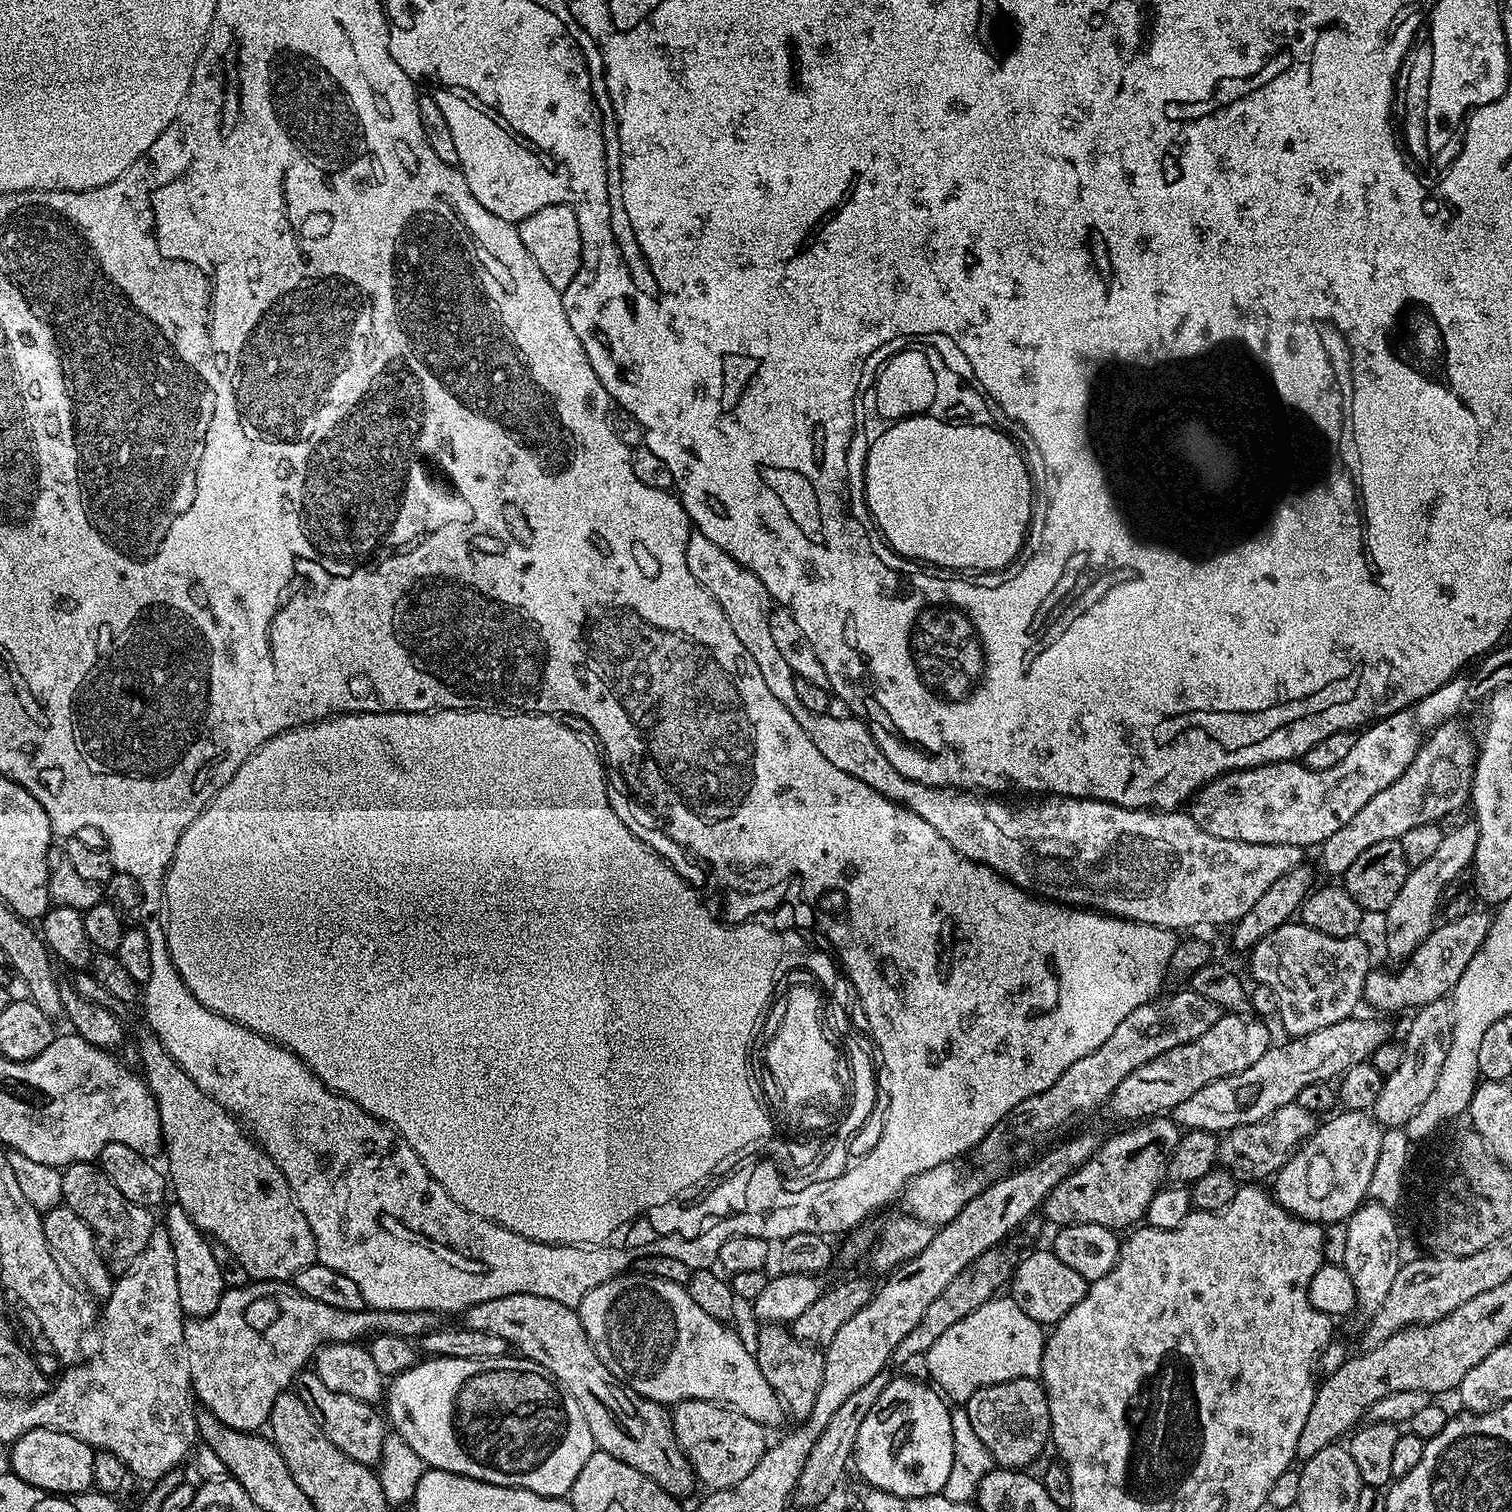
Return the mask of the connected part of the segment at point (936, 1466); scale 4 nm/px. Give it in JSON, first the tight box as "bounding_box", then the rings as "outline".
{"bounding_box":[854,1378,954,1498],"outline":[[[893,1378],[870,1406],[870,1414],[858,1430],[854,1453],[854,1465],[869,1489],[902,1498],[943,1493],[954,1462],[952,1412],[944,1405],[943,1395],[928,1384]]]}

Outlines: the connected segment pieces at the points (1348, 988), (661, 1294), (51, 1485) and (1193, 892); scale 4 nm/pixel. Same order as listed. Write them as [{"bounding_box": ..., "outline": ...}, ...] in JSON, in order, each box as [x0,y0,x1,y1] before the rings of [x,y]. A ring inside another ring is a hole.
[{"bounding_box":[1251,922,1370,1037],"outline":[[[1287,922],[1278,926],[1272,933],[1266,934],[1251,948],[1252,976],[1256,984],[1265,984],[1278,994],[1280,1011],[1278,1020],[1284,1023],[1289,1037],[1305,1036],[1314,1030],[1334,1026],[1334,1022],[1353,1019],[1356,1007],[1364,1000],[1364,987],[1370,971],[1368,948],[1360,941],[1359,935],[1346,938],[1334,938],[1322,934],[1303,922]]]},{"bounding_box":[578,1275,786,1426],"outline":[[[615,1275],[594,1290],[585,1292],[578,1311],[598,1358],[621,1382],[633,1388],[637,1396],[657,1400],[665,1406],[675,1405],[681,1400],[711,1400],[714,1404],[746,1414],[746,1418],[754,1418],[754,1422],[765,1426],[786,1420],[784,1402],[774,1386],[766,1382],[766,1374],[762,1374],[753,1349],[749,1345],[747,1348],[740,1341],[739,1334],[727,1328],[729,1325],[725,1321],[702,1310],[702,1306],[690,1298],[685,1285],[666,1282],[657,1276]]]},{"bounding_box":[10,1428,96,1494],"outline":[[[30,1428],[10,1445],[11,1471],[18,1477],[49,1494],[83,1494],[93,1487],[92,1475],[96,1452],[92,1445],[65,1432],[49,1428]]]},{"bounding_box":[686,534,1302,930],"outline":[[[699,534],[689,535],[688,545],[686,546],[686,566],[690,570],[690,574],[694,574],[694,578],[698,583],[711,594],[714,602],[718,602],[718,606],[722,606],[722,614],[726,614],[726,622],[730,622],[730,630],[734,630],[734,634],[738,634],[738,642],[742,642],[742,646],[746,646],[746,654],[750,654],[750,658],[754,658],[754,662],[758,666],[758,670],[761,672],[770,694],[774,694],[774,698],[778,698],[778,702],[782,702],[782,706],[786,706],[786,710],[790,710],[790,714],[794,714],[798,726],[802,726],[802,730],[806,730],[806,738],[810,738],[810,742],[814,742],[814,746],[818,746],[819,752],[832,765],[838,766],[838,770],[846,770],[846,774],[866,782],[866,786],[870,786],[886,799],[894,801],[895,804],[901,804],[903,808],[908,808],[914,814],[918,814],[918,818],[926,818],[926,822],[930,822],[930,826],[934,826],[934,830],[938,830],[938,834],[942,838],[946,838],[946,842],[950,842],[950,846],[954,846],[954,850],[961,852],[967,860],[974,860],[977,864],[984,864],[987,868],[991,868],[993,872],[999,872],[1001,877],[1011,880],[1013,884],[1018,884],[1025,890],[1041,888],[1045,892],[1045,894],[1043,893],[1045,897],[1051,898],[1056,902],[1065,902],[1074,906],[1087,906],[1089,909],[1099,910],[1101,913],[1111,914],[1113,917],[1122,920],[1134,920],[1137,924],[1153,924],[1159,928],[1181,930],[1180,928],[1196,928],[1199,924],[1229,923],[1228,925],[1231,925],[1233,922],[1237,922],[1258,902],[1258,898],[1261,898],[1266,890],[1270,890],[1270,886],[1274,885],[1275,881],[1282,878],[1291,868],[1302,864],[1302,858],[1300,858],[1302,852],[1299,848],[1289,844],[1251,844],[1250,842],[1230,842],[1226,838],[1214,838],[1214,834],[1206,834],[1206,830],[1202,830],[1202,826],[1194,823],[1191,815],[1184,810],[1123,808],[1105,800],[1083,800],[1081,796],[1053,796],[1051,794],[1045,795],[1043,798],[1028,798],[1025,804],[1007,804],[1006,801],[1000,800],[1004,798],[993,798],[991,795],[977,794],[972,790],[935,788],[922,782],[914,782],[910,778],[898,774],[898,770],[894,770],[894,766],[890,766],[890,762],[886,762],[886,754],[882,754],[878,742],[872,737],[871,728],[863,720],[851,714],[832,716],[833,714],[828,712],[811,712],[806,710],[806,706],[802,706],[797,692],[794,691],[794,686],[798,682],[797,677],[792,675],[790,666],[786,666],[786,658],[782,658],[782,654],[778,654],[778,646],[774,646],[774,637],[770,634],[770,618],[768,615],[772,612],[773,605],[770,603],[768,591],[764,583],[749,568],[743,568],[733,556],[726,554],[726,550],[714,546],[714,542],[710,542],[710,538]]]}]

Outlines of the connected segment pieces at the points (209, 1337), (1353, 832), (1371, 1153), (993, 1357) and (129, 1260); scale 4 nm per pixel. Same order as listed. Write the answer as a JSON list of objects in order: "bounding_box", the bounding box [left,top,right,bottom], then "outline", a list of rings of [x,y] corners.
[{"bounding_box":[184,1280,440,1433],"outline":[[[257,1280],[244,1288],[225,1290],[214,1314],[189,1319],[184,1325],[184,1352],[188,1356],[195,1399],[212,1412],[218,1422],[239,1432],[259,1433],[267,1425],[276,1399],[293,1387],[296,1377],[313,1363],[316,1353],[325,1344],[351,1344],[374,1336],[421,1338],[439,1329],[440,1320],[434,1312],[399,1312],[367,1306],[362,1310],[334,1310],[334,1306],[306,1298],[295,1283]]]},{"bounding_box":[1319,722,1478,878],"outline":[[[1449,722],[1439,728],[1431,729],[1421,743],[1414,762],[1406,766],[1404,773],[1394,782],[1390,782],[1386,790],[1380,790],[1378,794],[1374,794],[1374,798],[1370,798],[1370,802],[1366,802],[1366,806],[1362,806],[1362,810],[1358,810],[1358,814],[1354,814],[1354,818],[1346,822],[1346,826],[1342,826],[1342,830],[1334,830],[1334,834],[1330,834],[1330,838],[1326,838],[1323,844],[1319,845],[1320,864],[1330,875],[1336,878],[1343,877],[1344,872],[1358,858],[1358,854],[1362,854],[1362,850],[1370,850],[1370,846],[1375,846],[1377,842],[1401,840],[1403,835],[1414,826],[1443,821],[1443,816],[1448,816],[1451,812],[1458,811],[1463,804],[1469,803],[1472,794],[1472,779],[1476,773],[1478,744],[1474,736],[1472,740],[1471,734],[1458,723]]]},{"bounding_box":[1274,1110,1384,1226],"outline":[[[1340,1110],[1328,1119],[1332,1118],[1317,1127],[1274,1177],[1277,1202],[1293,1216],[1321,1226],[1347,1221],[1365,1203],[1384,1137],[1381,1125],[1368,1112]]]},{"bounding_box":[926,1298,1045,1398],"outline":[[[1010,1298],[987,1300],[978,1310],[966,1314],[926,1354],[928,1372],[933,1376],[935,1387],[952,1388],[961,1398],[967,1398],[979,1388],[1017,1380],[1027,1376],[1036,1378],[1044,1366],[1045,1329],[1030,1318]]]},{"bounding_box":[63,1163,154,1274],"outline":[[[95,1163],[70,1164],[63,1169],[63,1173],[63,1203],[74,1210],[74,1214],[78,1214],[86,1226],[90,1226],[108,1271],[113,1274],[130,1272],[142,1250],[146,1250],[146,1242],[154,1227],[153,1213],[130,1202],[130,1198],[126,1198],[126,1194],[122,1194],[122,1190],[118,1190],[118,1186],[114,1186],[114,1182],[110,1182],[110,1178],[106,1178],[106,1174]]]}]

